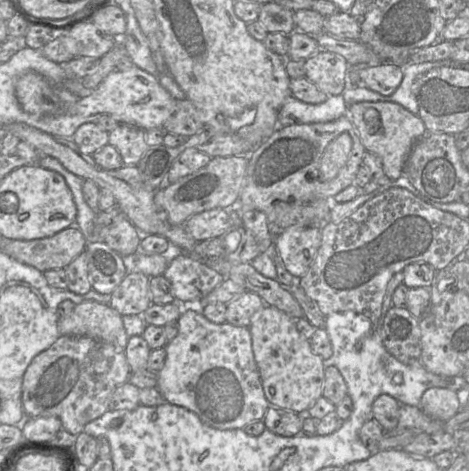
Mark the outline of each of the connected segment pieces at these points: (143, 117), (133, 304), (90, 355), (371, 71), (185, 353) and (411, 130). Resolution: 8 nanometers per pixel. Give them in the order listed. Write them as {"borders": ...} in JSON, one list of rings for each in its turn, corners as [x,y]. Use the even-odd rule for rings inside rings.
{"borders":[[[[134,65],[127,71],[112,71],[89,96],[76,102],[76,114],[90,116],[108,114],[120,124],[136,126],[143,130],[163,127],[174,113],[177,99],[161,86],[156,76]]],[[[132,270],[111,293],[110,306],[120,315],[142,315],[152,304],[149,289],[150,277]]],[[[60,336],[48,349],[32,359],[23,375],[21,401],[24,414],[28,418],[57,417],[64,430],[78,435],[87,423],[109,410],[112,394],[117,387],[128,382],[130,374],[131,369],[122,348],[89,336]]],[[[383,62],[374,67],[356,69],[359,83],[383,95],[392,95],[403,79],[403,67],[392,62]]],[[[184,307],[182,314],[177,320],[177,325],[178,334],[172,341],[169,341],[167,345],[164,347],[167,353],[165,364],[163,368],[159,372],[157,372],[156,388],[162,394],[166,402],[184,407],[194,412],[201,419],[202,422],[204,422],[208,426],[220,430],[243,429],[245,426],[252,422],[263,420],[268,408],[270,407],[270,403],[266,399],[259,369],[255,361],[252,349],[252,337],[250,329],[248,327],[234,326],[229,324],[228,322],[223,324],[212,323],[203,315],[203,313],[198,307]]],[[[387,101],[354,103],[349,106],[348,115],[365,150],[382,159],[386,177],[398,179],[414,144],[427,131],[422,119],[400,104]]]]}

